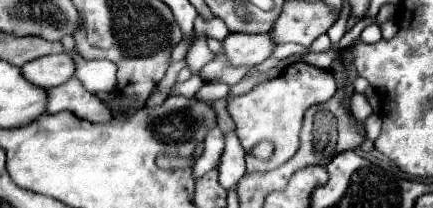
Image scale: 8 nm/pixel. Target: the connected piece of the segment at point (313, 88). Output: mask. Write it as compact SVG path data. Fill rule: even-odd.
M303 61L291 63L283 69L283 73L271 81L265 81L251 89L245 95L237 95L231 101L235 101L235 125L237 125L237 137L247 153L247 173L255 171L271 171L289 161L295 151L299 149L299 131L303 113L307 107L317 105L321 101L327 101L335 95L335 77L329 69L319 69L313 65L307 65ZM259 141L271 141L275 145L275 153L271 159L261 161L255 159L249 151Z

